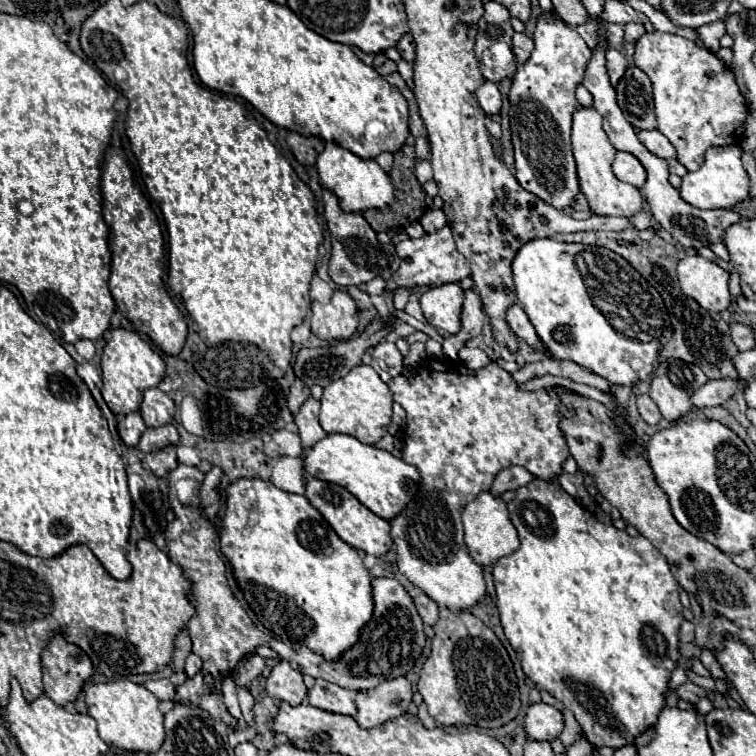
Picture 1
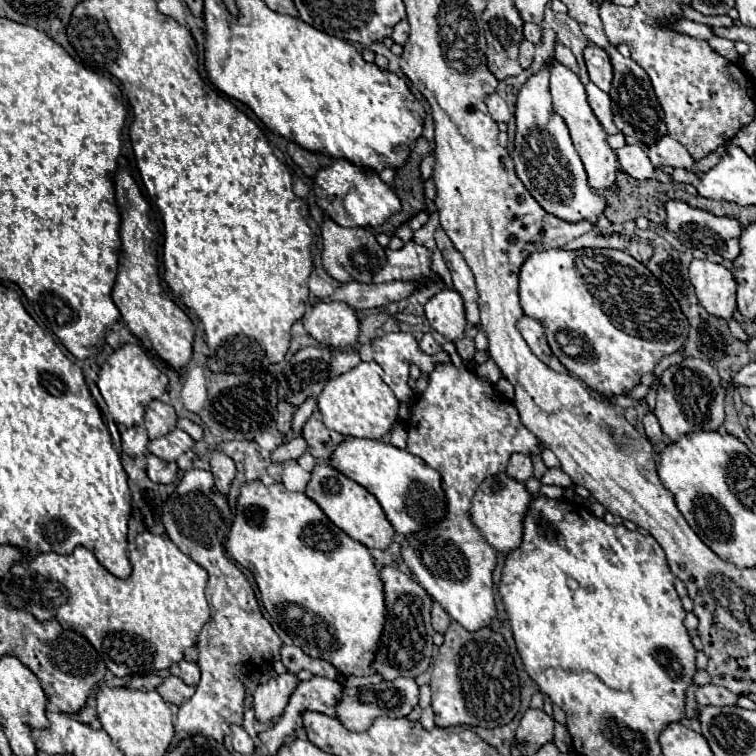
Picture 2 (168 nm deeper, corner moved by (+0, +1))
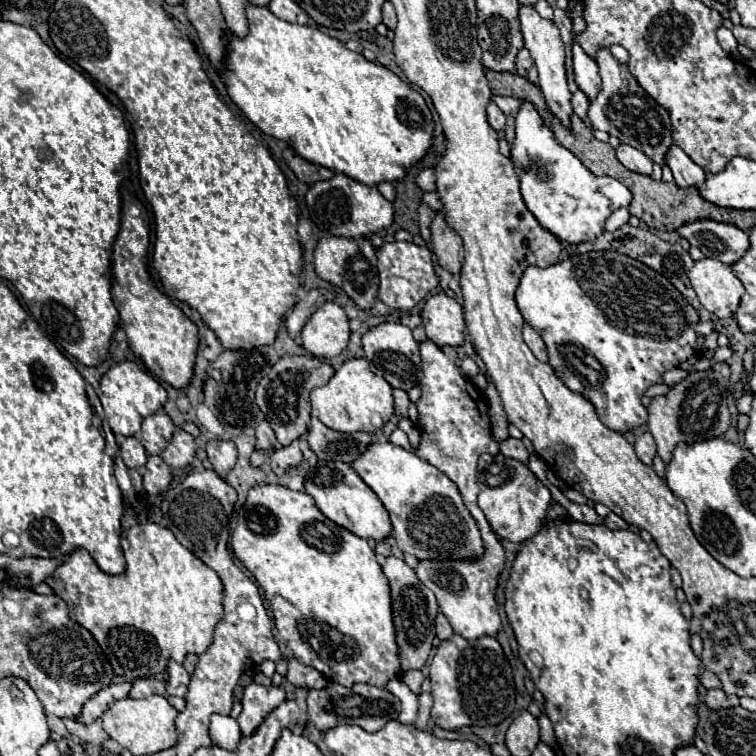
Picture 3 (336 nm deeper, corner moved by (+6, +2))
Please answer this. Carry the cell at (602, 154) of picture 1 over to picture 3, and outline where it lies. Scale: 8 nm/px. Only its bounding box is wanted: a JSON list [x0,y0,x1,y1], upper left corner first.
[519,7,571,131]

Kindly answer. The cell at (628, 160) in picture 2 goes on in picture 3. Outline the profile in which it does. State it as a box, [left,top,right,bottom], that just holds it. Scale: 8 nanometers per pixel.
[617,145,653,175]

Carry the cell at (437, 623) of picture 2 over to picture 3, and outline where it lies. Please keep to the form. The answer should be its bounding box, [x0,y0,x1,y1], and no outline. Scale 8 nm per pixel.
[435,613,453,639]

